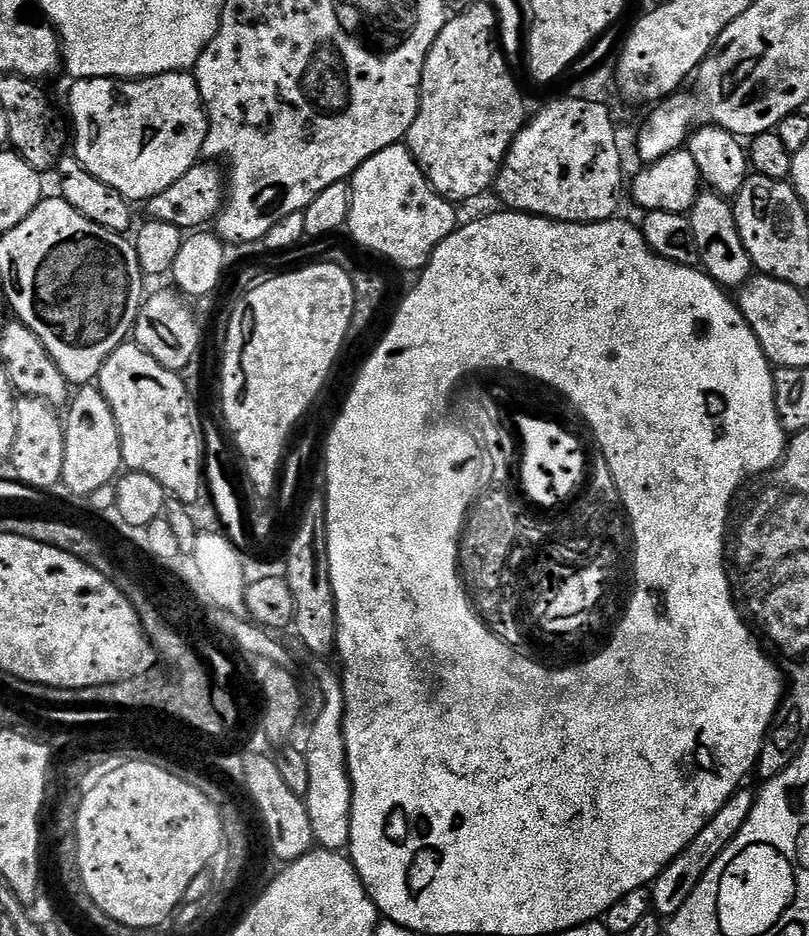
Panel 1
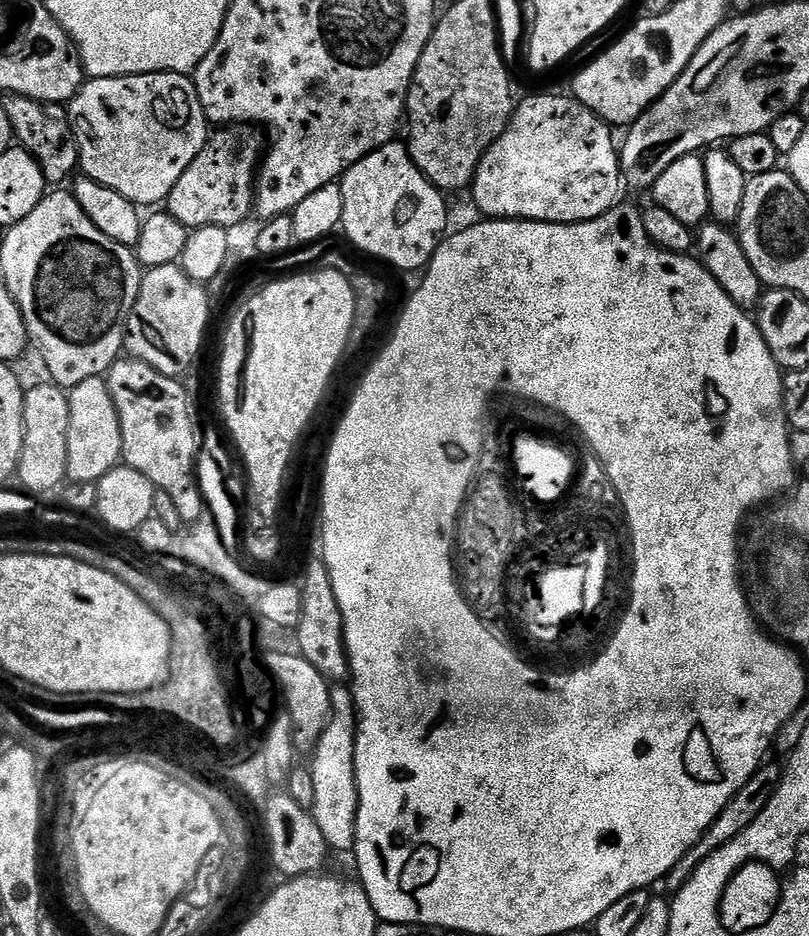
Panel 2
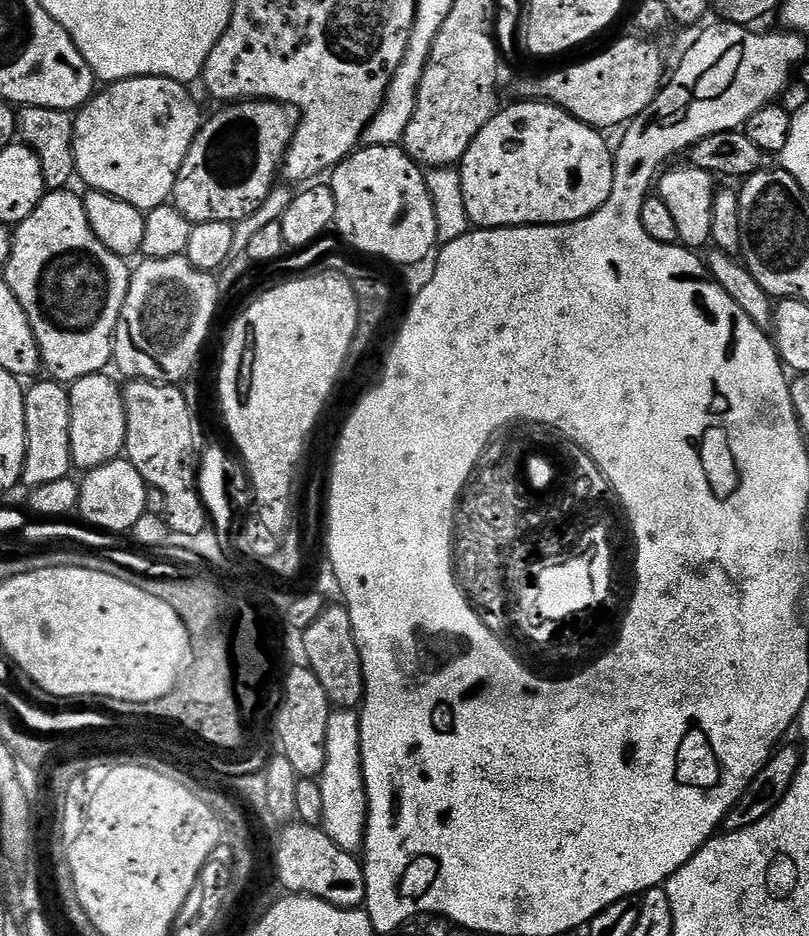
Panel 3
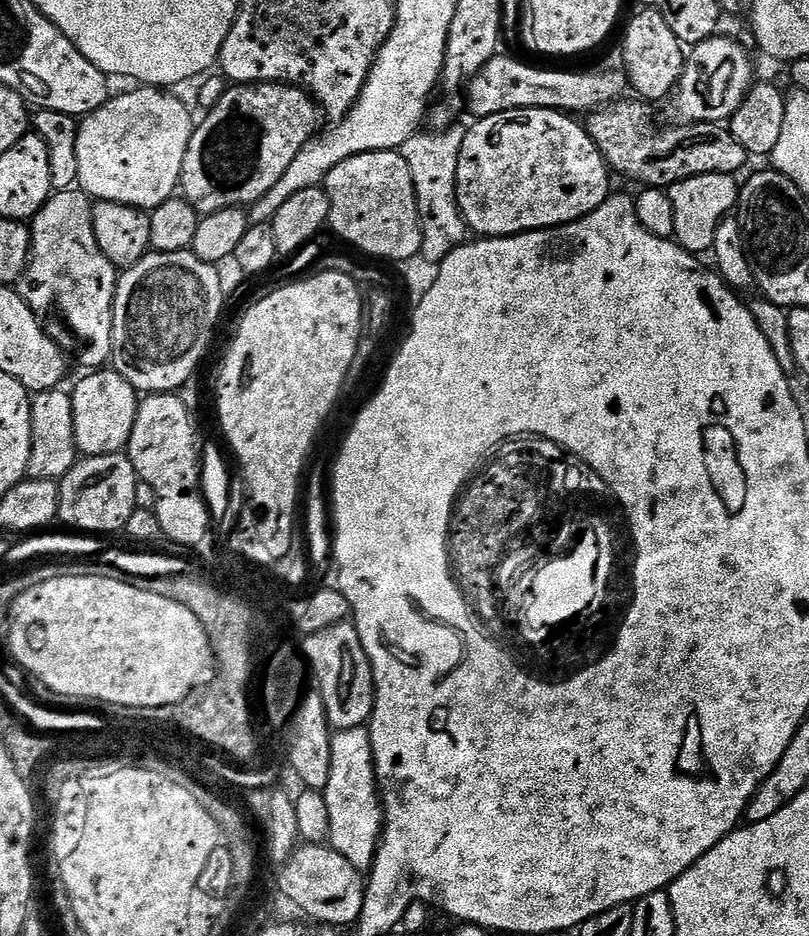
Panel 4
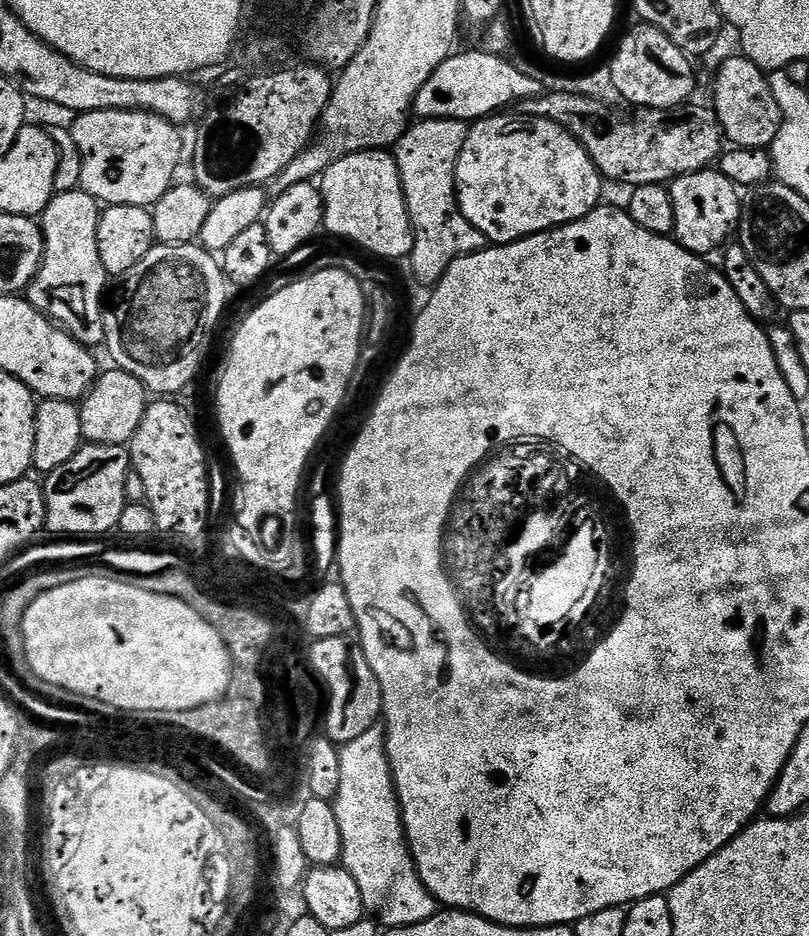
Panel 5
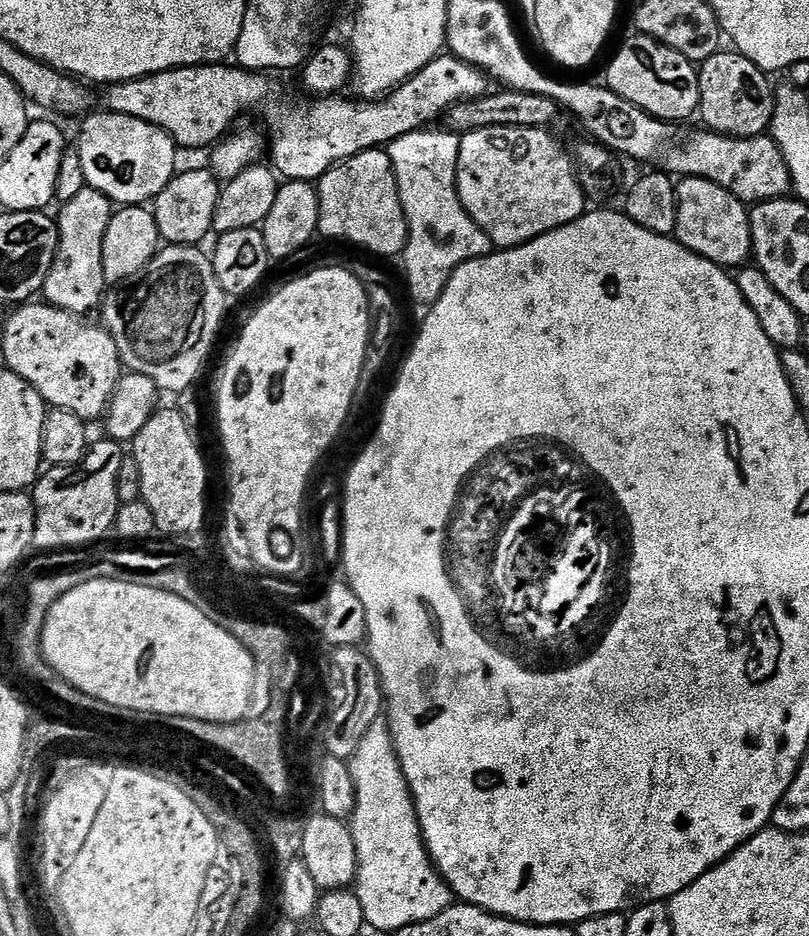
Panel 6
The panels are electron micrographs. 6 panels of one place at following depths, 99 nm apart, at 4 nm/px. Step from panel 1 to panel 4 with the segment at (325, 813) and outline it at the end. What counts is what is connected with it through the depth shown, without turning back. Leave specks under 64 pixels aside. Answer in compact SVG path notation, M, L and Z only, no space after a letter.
M361 726L332 732L330 742L330 782L323 790L326 810L330 810L330 834L327 843L350 866L362 874L371 869L376 859L376 845L384 830L384 809L376 787L376 767L372 761L372 743L367 727Z

